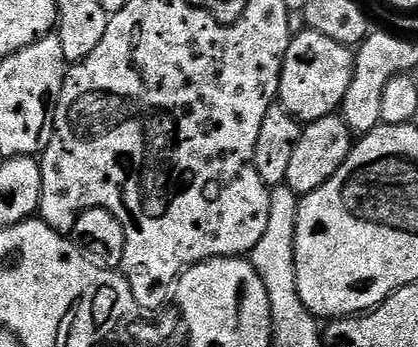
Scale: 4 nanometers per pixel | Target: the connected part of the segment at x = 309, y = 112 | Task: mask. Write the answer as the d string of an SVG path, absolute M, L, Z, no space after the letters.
M310 28L296 33L289 44L289 52L285 52L285 64L279 77L278 105L288 110L292 116L298 118L300 123L316 122L322 118L332 117L340 109L345 94L349 89L350 80L353 78L355 54L352 47L337 44L337 40L329 40L321 32Z

